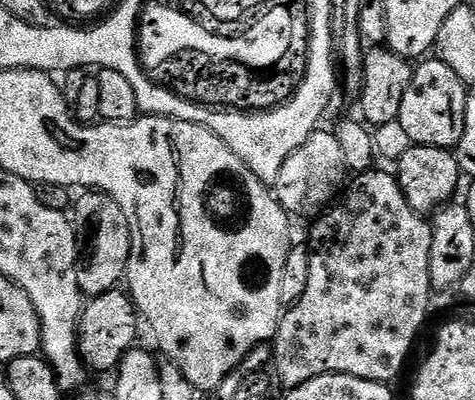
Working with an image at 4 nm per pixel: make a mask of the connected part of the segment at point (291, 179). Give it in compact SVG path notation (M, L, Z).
M316 129L285 159L273 184L273 192L280 201L281 207L290 216L303 215L307 217L310 215L313 217L320 214L322 209L336 198L346 177L343 151L339 148L336 134L330 130L327 132L323 129Z

